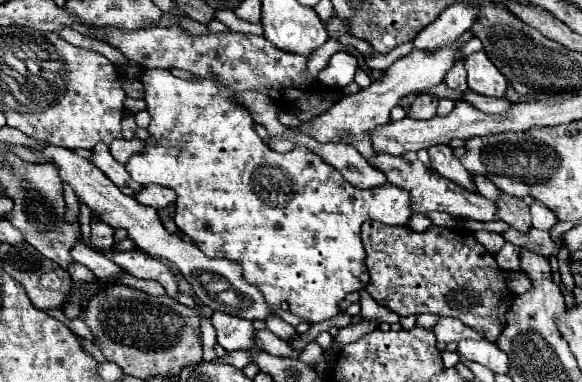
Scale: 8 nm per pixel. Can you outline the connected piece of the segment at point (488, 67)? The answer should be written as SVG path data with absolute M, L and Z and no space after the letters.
M480 50L466 58L466 72L468 72L468 88L482 94L506 100L506 78L498 72L498 68L488 60L488 56Z

